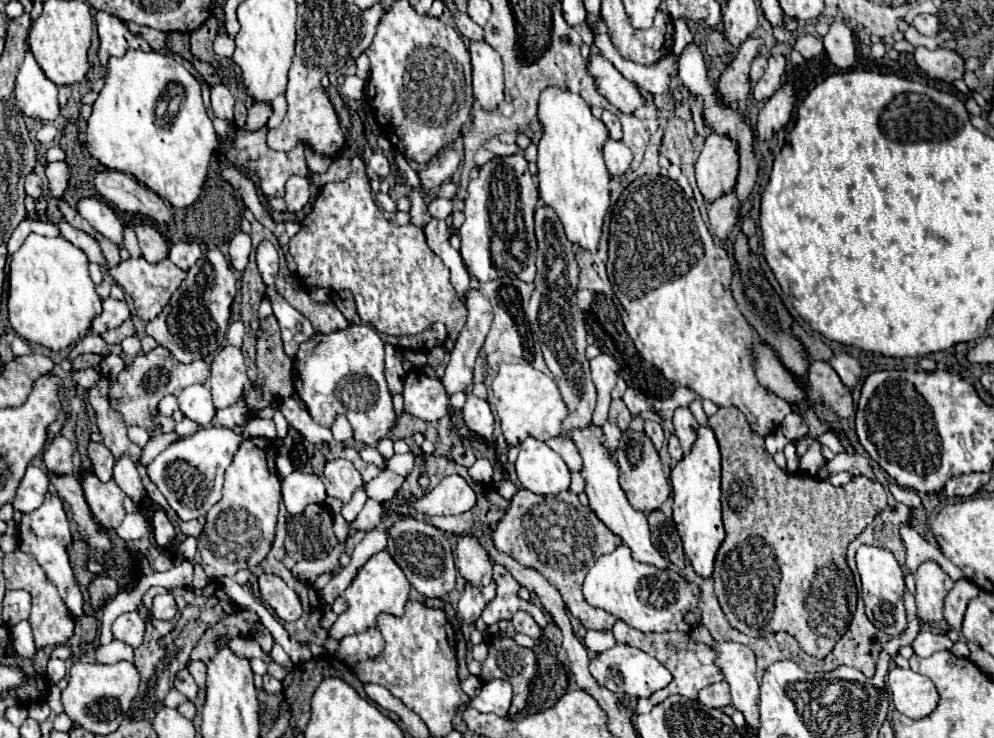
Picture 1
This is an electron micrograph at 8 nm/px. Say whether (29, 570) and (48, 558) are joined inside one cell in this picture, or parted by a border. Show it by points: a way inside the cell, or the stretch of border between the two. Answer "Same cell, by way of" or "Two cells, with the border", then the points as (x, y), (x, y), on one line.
Two cells, with the border (18, 549), (34, 556), (34, 559), (42, 567), (50, 583), (58, 590), (62, 601), (66, 604), (66, 609), (70, 611), (74, 618)

